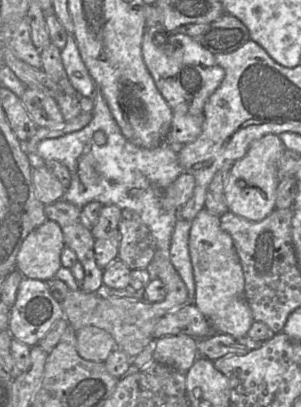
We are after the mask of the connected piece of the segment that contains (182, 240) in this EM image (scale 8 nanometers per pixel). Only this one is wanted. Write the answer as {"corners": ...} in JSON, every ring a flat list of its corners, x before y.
{"corners":[[185,219,176,222,169,248,169,260,188,290,187,304,193,304,195,297,195,281,188,247,191,225,192,222]]}

